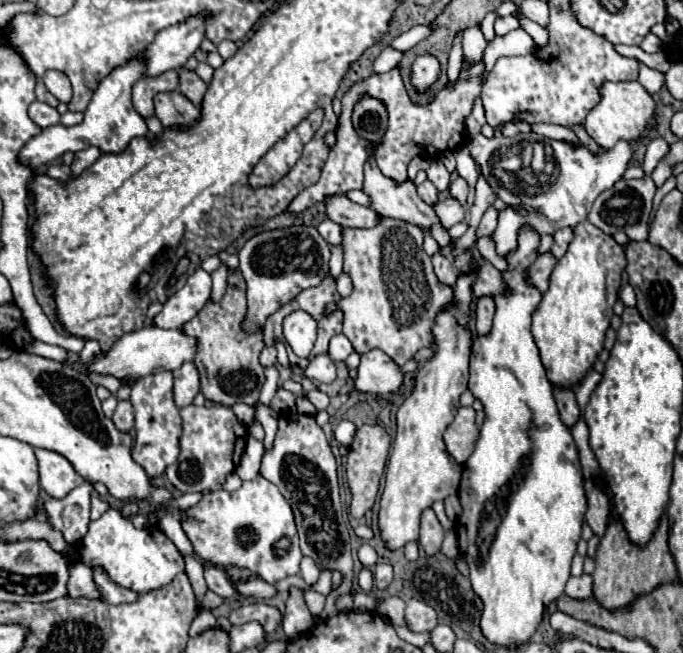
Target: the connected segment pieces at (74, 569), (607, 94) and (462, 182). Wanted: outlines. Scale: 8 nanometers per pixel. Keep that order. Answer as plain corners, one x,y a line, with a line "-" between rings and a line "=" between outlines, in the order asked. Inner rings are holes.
71,564
69,570
71,570
71,578
69,578
67,590
69,590
69,596
71,598
79,598
79,596
85,596
85,598
101,598
99,586
93,580
93,570
89,566
85,566
85,564
73,566
=
607,82
601,94
601,102
587,114
587,134
605,150
611,150
619,140
627,140
631,146
635,146
643,138
647,126
655,120
655,100
639,82
=
455,176
453,182
451,182
451,188
449,188
449,194
465,204
465,200
467,200
467,192
469,192
469,184
467,184
467,180
461,178
461,176

